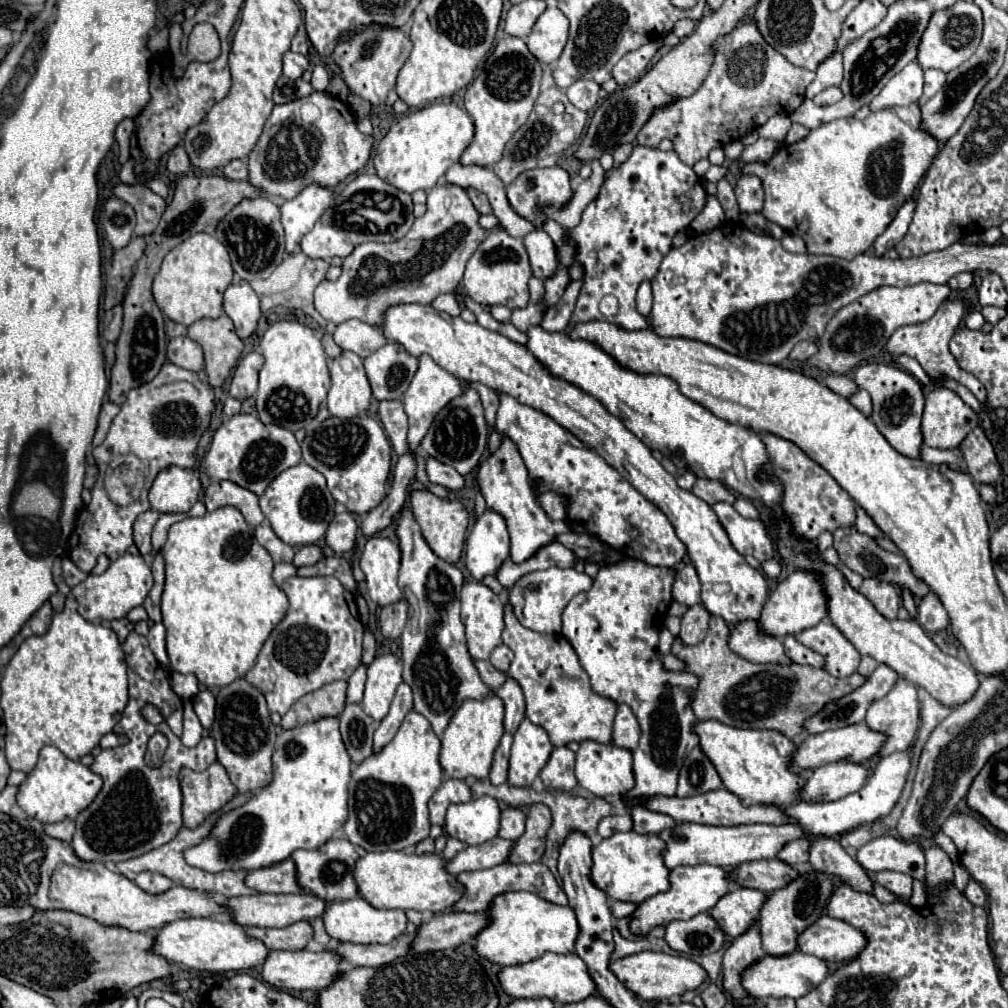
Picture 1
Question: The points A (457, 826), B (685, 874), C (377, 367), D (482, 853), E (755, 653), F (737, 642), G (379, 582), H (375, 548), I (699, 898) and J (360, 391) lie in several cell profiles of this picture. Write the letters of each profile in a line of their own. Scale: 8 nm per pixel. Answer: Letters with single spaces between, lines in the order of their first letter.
A
B I
C
D
E F
G H
J

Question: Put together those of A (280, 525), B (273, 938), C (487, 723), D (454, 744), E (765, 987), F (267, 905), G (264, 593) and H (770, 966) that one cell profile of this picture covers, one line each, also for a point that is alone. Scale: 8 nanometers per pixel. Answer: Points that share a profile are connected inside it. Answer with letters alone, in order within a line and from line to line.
A
B
C D
E H
F
G

